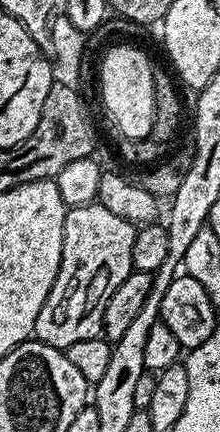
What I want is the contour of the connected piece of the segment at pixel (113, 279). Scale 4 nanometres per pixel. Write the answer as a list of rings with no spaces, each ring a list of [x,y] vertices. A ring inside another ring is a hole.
[[[99,203],[71,206],[64,214],[64,230],[62,231],[62,259],[58,267],[58,275],[50,287],[50,295],[46,303],[42,303],[42,311],[38,311],[35,340],[46,343],[61,351],[71,350],[71,345],[80,345],[83,341],[92,341],[104,332],[104,312],[110,303],[110,295],[122,287],[122,283],[131,275],[132,252],[137,226],[114,215]]]

